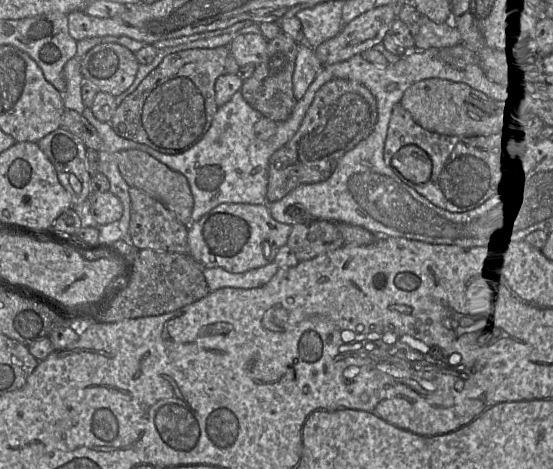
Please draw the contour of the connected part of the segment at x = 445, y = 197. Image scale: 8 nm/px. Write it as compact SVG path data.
M394 105L384 146L384 162L402 180L403 175L392 164L392 157L402 147L416 145L426 151L432 161L430 179L414 188L434 205L450 212L472 210L485 202L511 179L526 157L525 138L507 128L490 135L449 136L428 131L417 124L401 105Z

